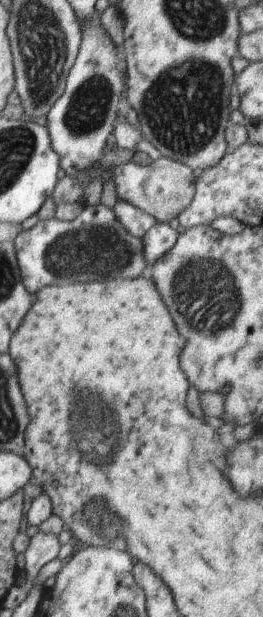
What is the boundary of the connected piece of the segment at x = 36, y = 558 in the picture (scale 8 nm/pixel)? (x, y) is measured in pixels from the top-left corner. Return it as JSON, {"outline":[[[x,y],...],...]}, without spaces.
{"outline":[[[40,530],[32,538],[24,551],[26,574],[30,580],[38,576],[38,572],[52,560],[60,556],[62,544],[58,535]]]}

